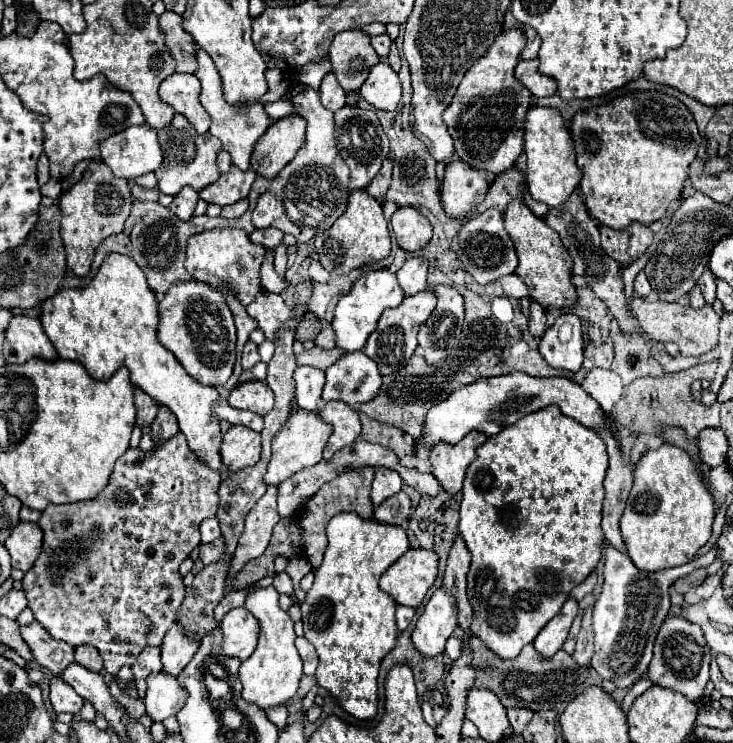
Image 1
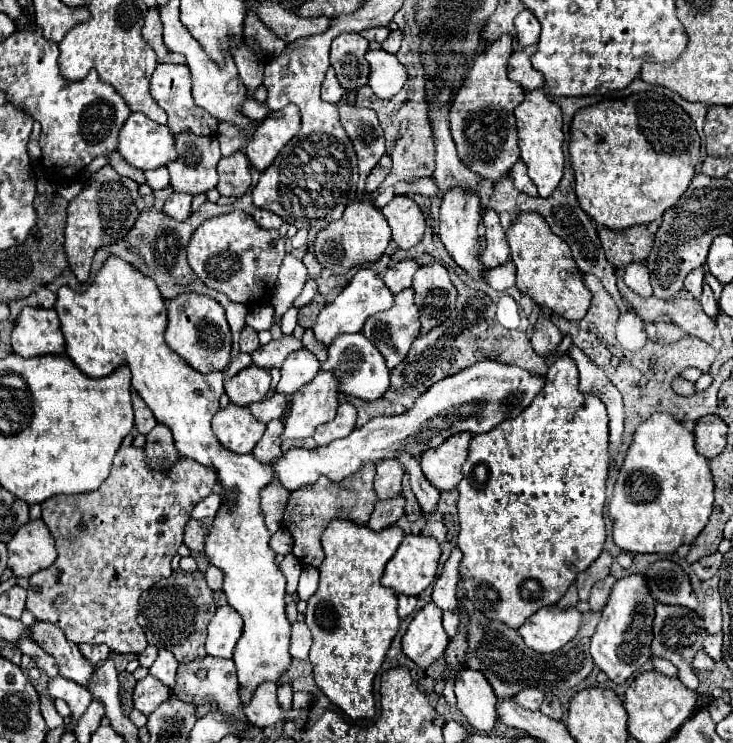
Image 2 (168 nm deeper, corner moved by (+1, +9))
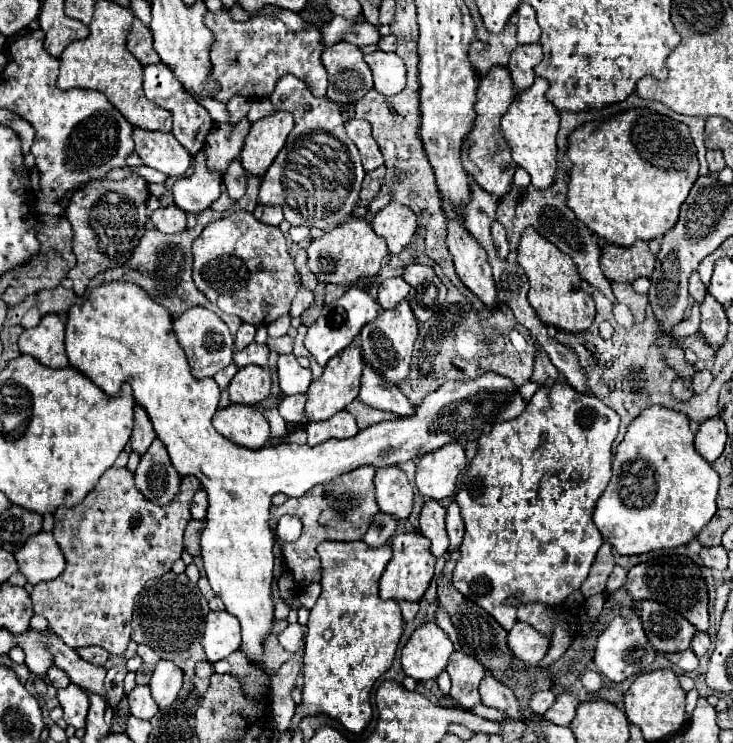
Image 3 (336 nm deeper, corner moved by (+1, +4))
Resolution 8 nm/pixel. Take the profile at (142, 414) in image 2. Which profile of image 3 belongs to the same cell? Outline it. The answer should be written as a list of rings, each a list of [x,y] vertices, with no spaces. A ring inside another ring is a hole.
[[[137,404],[135,406],[135,426],[133,426],[133,434],[131,434],[131,448],[133,448],[133,452],[145,454],[145,450],[151,446],[153,440],[155,440],[153,424],[149,422],[145,408]]]

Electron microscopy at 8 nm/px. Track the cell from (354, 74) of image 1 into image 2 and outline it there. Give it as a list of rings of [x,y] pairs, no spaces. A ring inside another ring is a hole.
[[[341,33],[331,43],[331,67],[343,89],[353,91],[367,85],[369,63],[365,59],[369,41],[359,33]]]

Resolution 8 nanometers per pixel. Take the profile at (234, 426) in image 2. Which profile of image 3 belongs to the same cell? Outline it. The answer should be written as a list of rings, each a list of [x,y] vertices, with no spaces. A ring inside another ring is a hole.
[[[231,404],[225,410],[217,410],[213,416],[213,428],[231,440],[233,444],[257,450],[269,440],[269,422],[255,406]]]

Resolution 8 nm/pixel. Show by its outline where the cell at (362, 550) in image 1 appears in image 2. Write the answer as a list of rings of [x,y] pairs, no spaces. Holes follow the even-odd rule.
[[[333,521],[321,535],[325,561],[319,567],[321,579],[319,589],[307,601],[305,623],[313,633],[313,645],[309,653],[309,661],[313,663],[313,679],[315,685],[329,697],[331,703],[341,707],[351,719],[371,719],[375,715],[375,699],[373,699],[373,679],[381,669],[381,663],[391,647],[393,637],[399,631],[399,615],[397,615],[397,593],[383,587],[379,583],[387,561],[397,551],[403,539],[403,531],[397,525],[391,525],[383,531],[371,531],[369,527],[359,527],[349,521]]]

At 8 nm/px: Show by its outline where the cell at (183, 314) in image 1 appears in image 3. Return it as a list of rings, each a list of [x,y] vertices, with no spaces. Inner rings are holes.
[[[201,306],[185,310],[185,314],[181,314],[179,318],[173,320],[173,332],[177,336],[179,346],[183,348],[185,356],[187,356],[191,374],[195,378],[215,376],[219,370],[223,370],[225,366],[229,366],[233,362],[233,338],[229,334],[229,328],[211,310],[201,308]]]

